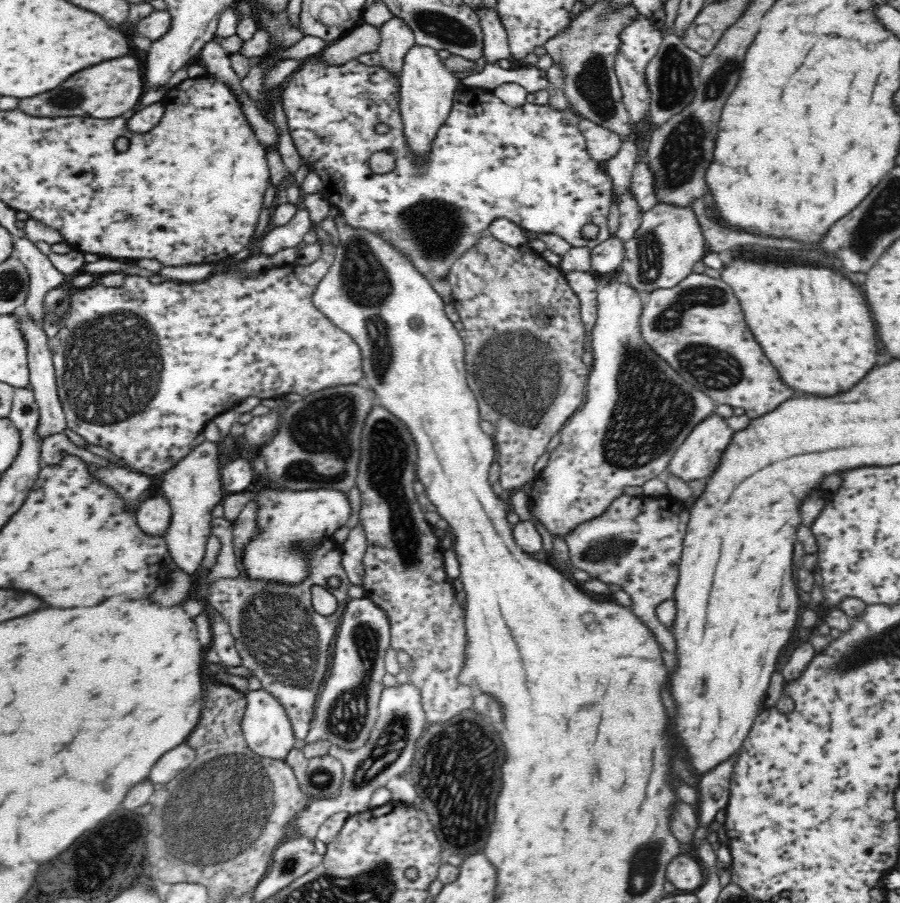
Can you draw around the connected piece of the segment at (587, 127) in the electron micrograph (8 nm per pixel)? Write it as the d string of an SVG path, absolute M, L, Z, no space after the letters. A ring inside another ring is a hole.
M584 118L580 122L582 135L586 137L590 156L594 160L608 160L620 152L622 137L618 133L600 126L593 120Z

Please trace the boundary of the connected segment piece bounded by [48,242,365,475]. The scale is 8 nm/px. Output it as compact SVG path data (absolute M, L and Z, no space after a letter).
M331 242L330 245L322 247L322 256L316 262L309 264L308 266L302 267L298 264L291 264L288 268L286 266L272 266L268 268L266 272L262 274L249 274L245 270L239 270L239 268L224 270L224 271L214 271L204 280L194 281L194 282L182 282L178 280L168 279L167 281L161 282L159 284L154 284L150 281L149 277L141 275L126 275L125 282L120 287L106 287L102 283L96 285L91 285L83 288L76 289L73 294L70 294L70 308L58 318L58 332L49 340L48 351L52 355L52 363L54 364L54 376L56 377L56 391L59 392L59 399L61 400L61 405L63 406L63 411L67 420L67 427L70 430L76 432L80 436L83 436L89 444L96 446L101 446L102 448L108 450L114 456L119 458L122 467L131 469L140 473L147 475L158 474L159 472L166 472L170 466L174 466L180 458L184 458L188 452L190 452L190 444L198 436L198 434L203 432L203 428L207 422L212 421L218 414L226 412L226 410L233 409L241 400L248 398L248 396L254 396L254 398L268 399L268 398L282 398L283 395L288 393L296 393L302 395L303 397L312 394L314 391L322 390L322 388L330 388L330 386L340 386L342 384L354 384L364 377L361 361L361 350L353 338L339 329L325 314L322 314L313 303L313 294L316 287L321 283L321 280L329 273L330 267L335 259L335 242Z

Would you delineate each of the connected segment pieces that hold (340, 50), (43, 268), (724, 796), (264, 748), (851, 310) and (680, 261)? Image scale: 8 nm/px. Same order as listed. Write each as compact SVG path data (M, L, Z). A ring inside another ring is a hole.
M361 24L344 38L332 42L320 55L323 56L325 62L340 65L362 54L375 54L379 41L380 36L377 29Z
M14 238L14 256L27 268L29 273L29 291L21 310L28 313L36 327L43 329L43 318L47 315L44 297L52 289L64 282L64 275L56 270L48 255L44 255L36 245L24 238Z
M740 749L712 770L708 770L700 779L699 805L696 809L698 826L713 823L718 810L728 806L731 776L739 752Z
M264 688L251 690L246 695L248 701L241 727L247 745L255 752L256 757L285 761L290 750L294 748L295 734L291 720L288 718L281 702Z
M735 251L731 262L721 269L721 279L734 291L752 334L764 348L764 354L778 368L782 380L794 390L832 396L838 394L840 388L858 384L876 364L876 328L870 310L862 292L846 276L849 275L844 271L830 266L780 266L780 260L754 262L752 251Z
M657 204L652 210L642 215L642 224L633 239L623 241L625 257L620 271L626 275L626 283L636 289L642 296L653 290L669 289L682 282L694 272L694 264L700 262L706 255L706 240L698 225L698 220L692 209Z

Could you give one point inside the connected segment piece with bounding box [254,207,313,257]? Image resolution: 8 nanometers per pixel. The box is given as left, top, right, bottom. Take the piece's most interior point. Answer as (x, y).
(290, 235)

